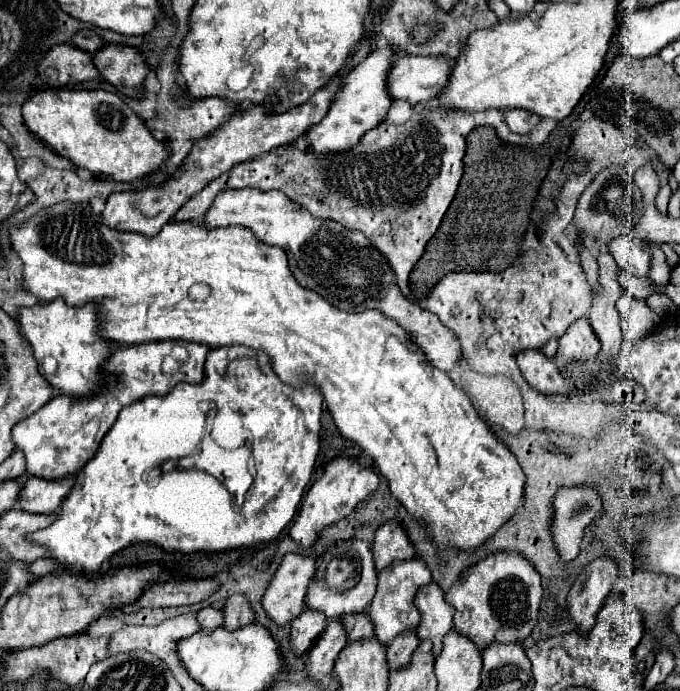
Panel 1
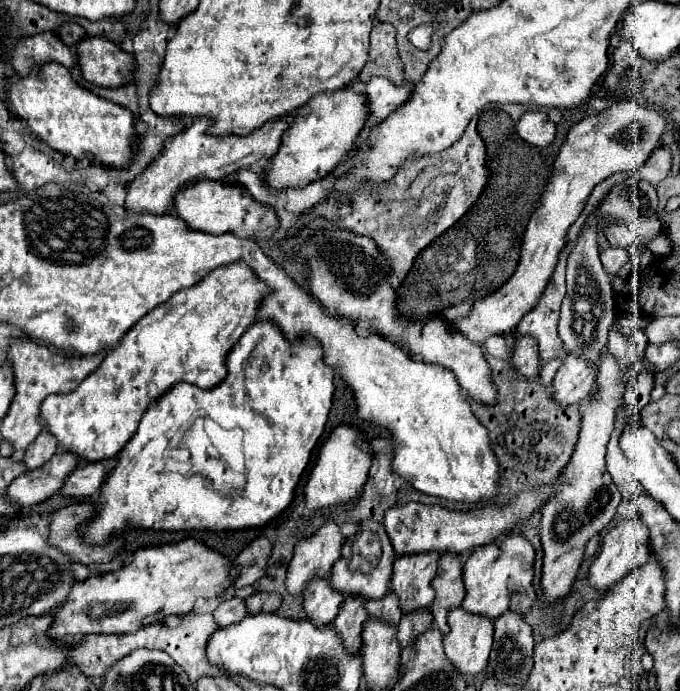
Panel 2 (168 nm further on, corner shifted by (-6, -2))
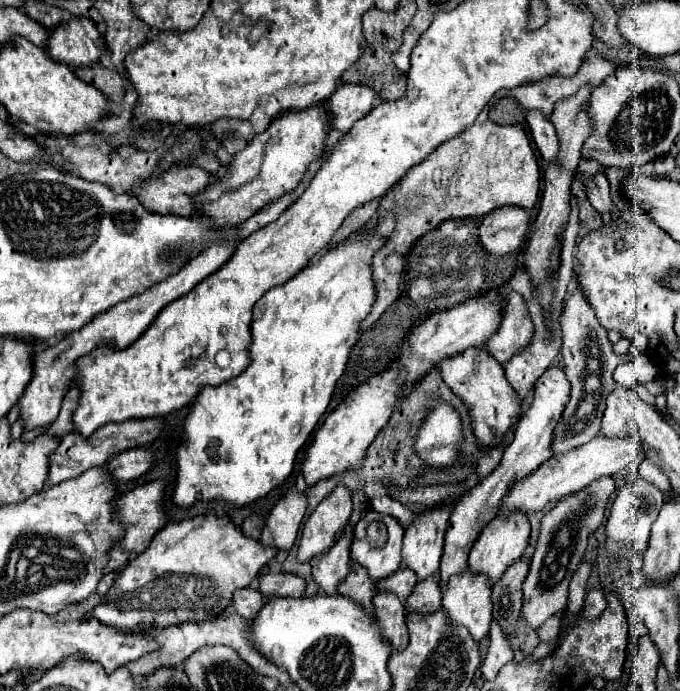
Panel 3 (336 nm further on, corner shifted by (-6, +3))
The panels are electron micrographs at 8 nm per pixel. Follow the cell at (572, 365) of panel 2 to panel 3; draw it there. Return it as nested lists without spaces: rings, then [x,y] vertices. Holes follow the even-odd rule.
[[[548,368],[534,384],[534,400],[530,408],[522,414],[518,428],[514,432],[514,440],[506,446],[504,456],[496,470],[484,478],[480,484],[476,484],[472,490],[468,490],[462,500],[456,504],[452,516],[450,516],[450,526],[446,530],[446,542],[444,542],[444,554],[440,562],[440,584],[446,586],[448,578],[452,574],[460,574],[468,566],[468,554],[472,544],[476,542],[480,530],[496,516],[504,502],[504,494],[510,492],[510,488],[530,476],[544,460],[552,456],[550,444],[552,444],[552,432],[562,416],[564,404],[568,402],[568,380],[564,376],[564,370],[560,368]]]

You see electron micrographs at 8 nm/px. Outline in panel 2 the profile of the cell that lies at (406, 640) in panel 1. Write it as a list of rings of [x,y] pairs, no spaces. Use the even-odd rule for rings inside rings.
[[[424,609],[424,613],[406,613],[402,617],[402,621],[398,623],[398,643],[400,643],[400,647],[404,649],[404,647],[412,645],[430,627],[432,627],[432,615],[428,613],[428,609]]]

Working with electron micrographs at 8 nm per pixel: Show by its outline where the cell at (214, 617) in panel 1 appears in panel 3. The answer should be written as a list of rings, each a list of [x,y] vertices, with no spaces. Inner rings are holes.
[[[246,588],[246,590],[240,590],[236,592],[234,596],[234,608],[240,616],[244,616],[246,620],[254,618],[260,608],[266,604],[266,598],[262,592],[258,592],[256,588]]]

